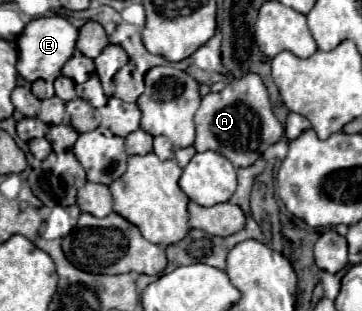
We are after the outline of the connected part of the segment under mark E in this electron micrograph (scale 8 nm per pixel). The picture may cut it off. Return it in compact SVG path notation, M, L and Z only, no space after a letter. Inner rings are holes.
M51 16L51 18L33 18L25 30L21 32L17 40L17 50L19 50L19 60L17 60L17 72L27 80L51 80L63 64L73 56L75 50L75 40L77 40L77 28L65 20L63 16Z

